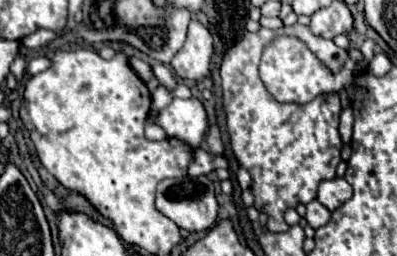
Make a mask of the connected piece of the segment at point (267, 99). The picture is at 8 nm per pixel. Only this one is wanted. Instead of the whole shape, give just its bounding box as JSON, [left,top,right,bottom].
[221,24,347,232]

